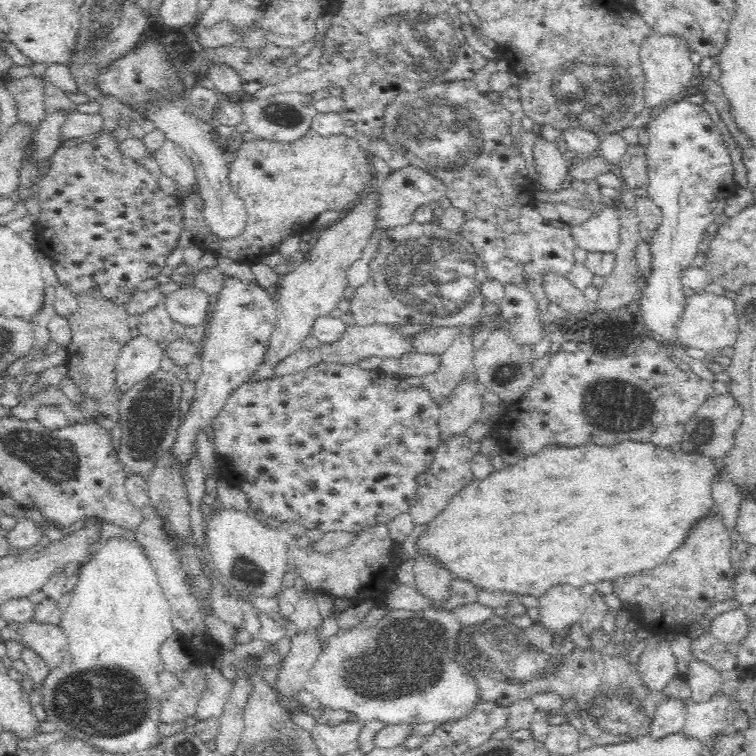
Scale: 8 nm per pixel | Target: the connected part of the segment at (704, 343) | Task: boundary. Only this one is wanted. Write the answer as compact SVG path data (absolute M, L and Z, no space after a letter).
M702 291L688 298L688 306L679 326L679 335L686 346L699 348L707 353L718 348L723 350L733 346L739 332L740 313L736 300L726 297L723 292L715 294Z

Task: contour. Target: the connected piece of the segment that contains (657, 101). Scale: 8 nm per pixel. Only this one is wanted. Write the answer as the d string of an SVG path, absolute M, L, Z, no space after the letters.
M658 34L650 36L642 44L639 52L641 67L644 73L643 108L655 110L682 98L684 86L693 85L697 71L689 55L689 48L680 39L672 36L662 37Z

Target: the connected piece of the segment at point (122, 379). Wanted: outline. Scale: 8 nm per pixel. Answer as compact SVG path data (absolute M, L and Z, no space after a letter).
M142 334L131 338L128 344L121 348L117 358L118 388L124 394L134 384L152 376L160 369L163 357L165 353L160 342Z

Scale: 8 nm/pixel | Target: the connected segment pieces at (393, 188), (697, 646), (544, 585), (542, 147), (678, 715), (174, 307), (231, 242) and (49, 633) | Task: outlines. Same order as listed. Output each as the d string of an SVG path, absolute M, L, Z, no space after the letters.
M408 165L392 171L379 186L380 191L380 212L376 228L392 228L407 222L413 218L413 212L424 204L431 201L438 201L445 196L447 188L443 181L426 169L416 165Z
M749 629L744 636L736 642L722 642L711 631L706 631L698 637L691 639L690 654L693 659L709 666L713 672L724 673L736 668L737 652L744 646Z
M639 441L620 442L618 446L612 448L602 448L596 444L588 446L548 446L542 448L538 454L528 456L524 460L518 460L512 466L506 466L502 470L492 472L484 480L472 479L466 486L459 488L450 498L444 510L432 518L432 521L425 522L421 531L416 535L414 546L417 553L423 558L427 558L433 565L447 570L451 576L460 580L467 580L478 590L484 592L508 592L515 596L530 595L540 599L552 586L582 587L586 582L596 582L596 580L610 580L610 578L620 578L624 574L634 574L640 570L648 570L662 560L684 540L684 534L688 526L714 507L714 500L711 496L712 478L716 476L716 465L712 460L706 460L698 456L696 452L686 454L677 447L664 449Z
M536 133L533 145L535 170L537 171L539 188L546 191L557 191L568 174L570 160L566 159L558 148L556 140L546 141L541 133Z
M664 700L658 705L653 716L650 735L654 739L681 732L685 721L685 706L682 701Z
M195 285L181 287L164 296L172 320L184 326L207 325L213 297Z
M308 129L301 137L292 142L271 141L259 137L257 140L243 141L231 155L227 154L229 189L243 200L247 212L244 228L233 237L220 237L204 218L204 199L196 187L180 195L183 227L190 234L190 242L212 253L217 258L230 258L237 263L259 262L278 250L280 241L288 235L298 234L316 220L326 210L348 209L363 194L365 188L373 183L374 173L371 165L371 152L364 150L355 138L344 134L323 137Z
M30 620L22 626L22 645L34 648L42 657L48 670L54 670L66 658L68 643L65 634L56 625Z

